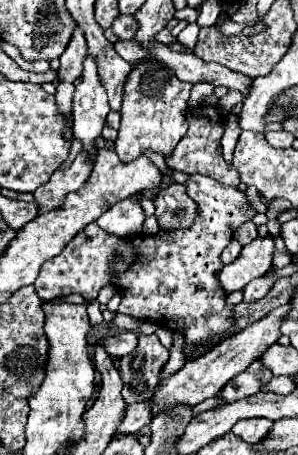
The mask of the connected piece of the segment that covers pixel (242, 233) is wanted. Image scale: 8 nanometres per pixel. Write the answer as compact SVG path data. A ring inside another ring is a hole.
M252 221L242 223L242 225L234 231L234 239L236 239L240 245L248 245L248 243L252 243L256 237L258 237L258 231L256 231L256 225L254 225Z

